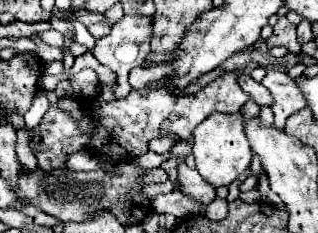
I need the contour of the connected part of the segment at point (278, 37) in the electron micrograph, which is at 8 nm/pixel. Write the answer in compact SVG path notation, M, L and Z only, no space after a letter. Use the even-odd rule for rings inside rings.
M280 17L278 23L274 25L274 33L266 39L266 45L268 49L272 47L286 47L290 53L298 55L300 53L300 45L296 41L296 27L286 19L286 17Z

